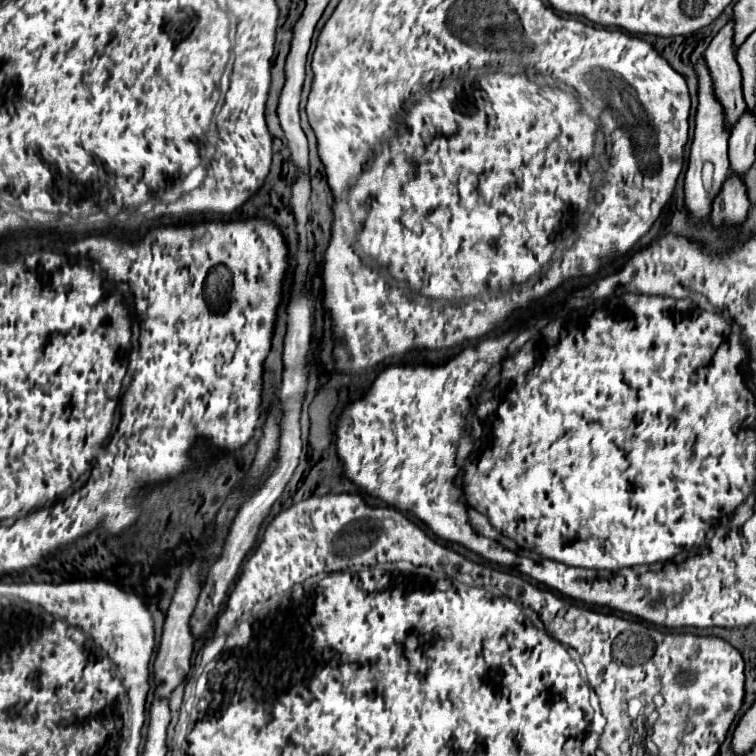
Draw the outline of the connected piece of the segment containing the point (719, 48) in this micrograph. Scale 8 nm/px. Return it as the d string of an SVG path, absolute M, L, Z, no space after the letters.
M730 18L712 38L704 58L714 80L714 92L718 92L718 100L722 100L728 124L732 126L746 108L742 94L742 72L738 68L734 50L734 18Z

